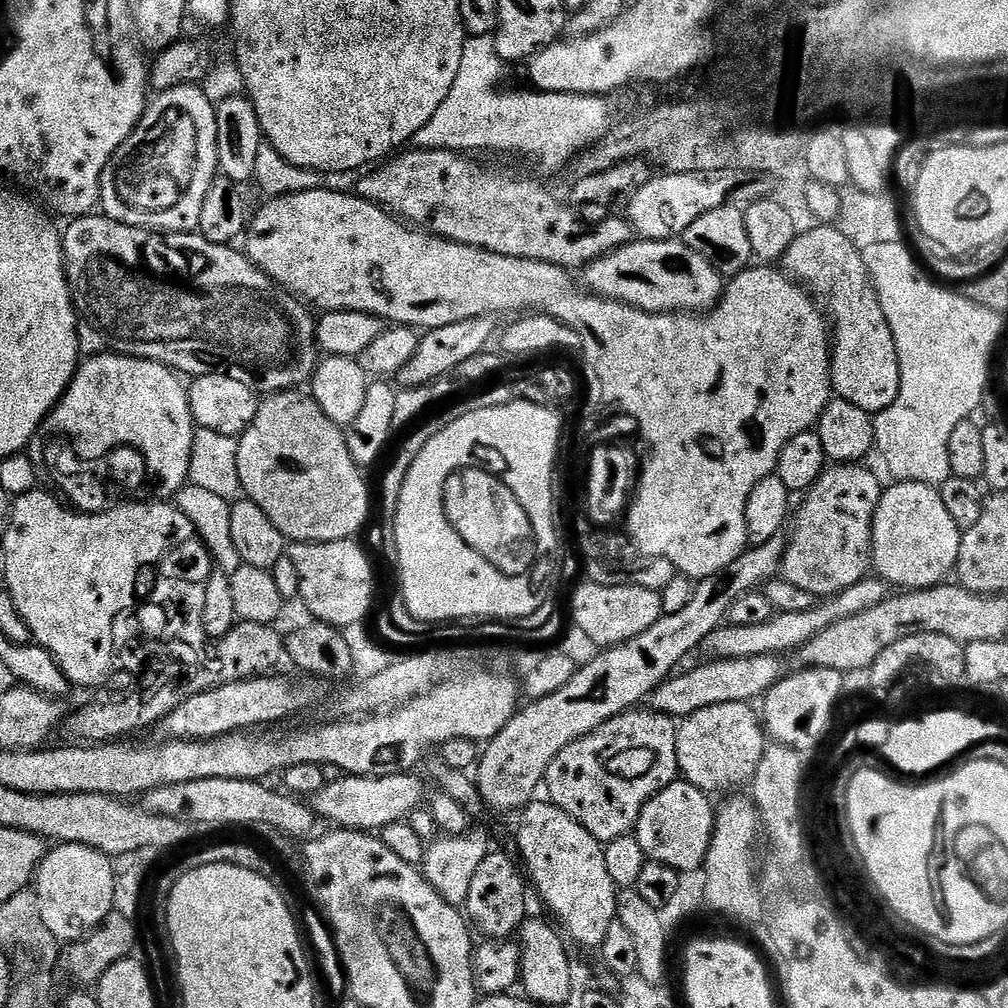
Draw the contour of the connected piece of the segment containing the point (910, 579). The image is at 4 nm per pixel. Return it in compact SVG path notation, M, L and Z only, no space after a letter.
M892 482L881 491L872 523L872 568L896 590L933 588L953 575L962 531L940 497L939 487L922 482Z

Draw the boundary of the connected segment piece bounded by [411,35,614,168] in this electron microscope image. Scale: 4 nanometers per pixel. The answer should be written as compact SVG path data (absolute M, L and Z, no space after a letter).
M495 35L474 36L465 39L462 50L462 66L458 66L458 78L446 94L446 102L434 110L434 118L414 134L411 143L418 148L450 150L461 154L475 153L475 148L489 148L492 152L517 152L537 160L544 168L560 168L564 163L575 161L581 153L599 143L614 124L612 108L603 95L580 95L578 93L550 93L537 90L530 92L500 93L492 85L492 76L500 72L502 61L496 53Z

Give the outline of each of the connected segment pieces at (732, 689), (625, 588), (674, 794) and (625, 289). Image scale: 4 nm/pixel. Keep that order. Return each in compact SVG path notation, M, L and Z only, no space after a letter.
M778 656L730 658L729 660L712 658L707 662L709 664L700 664L697 668L690 669L689 672L681 671L665 680L652 693L651 707L657 712L665 712L667 716L683 718L693 716L706 706L718 706L730 702L738 702L739 704L756 702L786 675L785 661Z
M585 582L572 596L570 620L580 627L588 640L600 644L601 649L625 644L630 638L638 638L642 630L650 630L654 622L664 615L660 593L633 584L593 584Z
M680 778L666 786L642 810L634 835L642 846L645 857L662 862L682 874L699 873L708 857L710 842L714 838L717 809L712 808L709 793Z
M633 239L631 244L623 244L618 250L598 258L594 263L583 269L583 287L594 296L601 296L603 300L617 300L620 304L629 304L643 312L659 312L661 314L703 314L716 307L723 296L726 287L725 277L721 276L702 254L694 254L690 246L686 246L679 239L674 240L646 240Z

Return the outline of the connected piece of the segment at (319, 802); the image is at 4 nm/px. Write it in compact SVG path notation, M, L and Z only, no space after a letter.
M344 774L340 780L336 782L330 782L329 784L325 784L322 790L318 790L315 796L311 797L310 807L313 812L316 813L317 817L321 821L329 820L329 825L335 826L340 830L351 830L354 832L366 832L369 834L375 833L377 830L385 828L386 826L390 826L390 822L398 822L399 820L408 820L411 817L412 813L416 811L417 808L421 807L422 799L424 796L424 788L420 785L420 780L416 777L416 774L401 774L398 776L350 776Z

